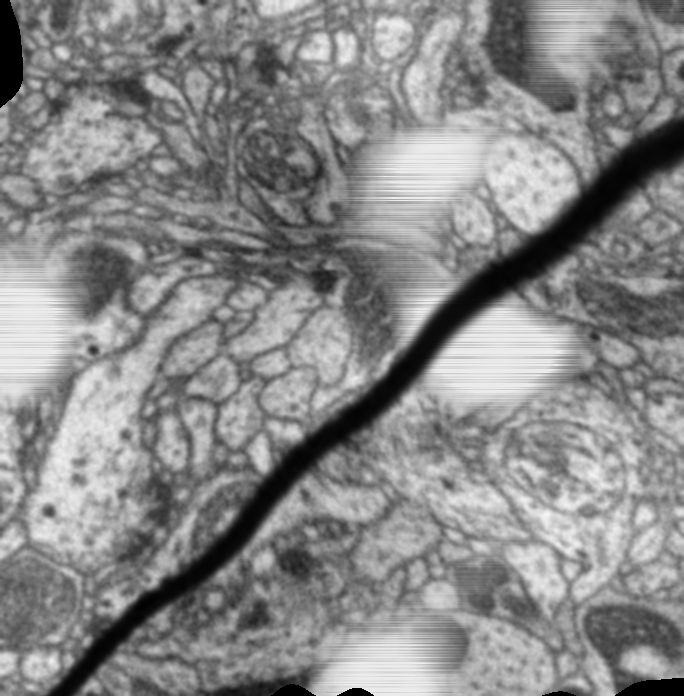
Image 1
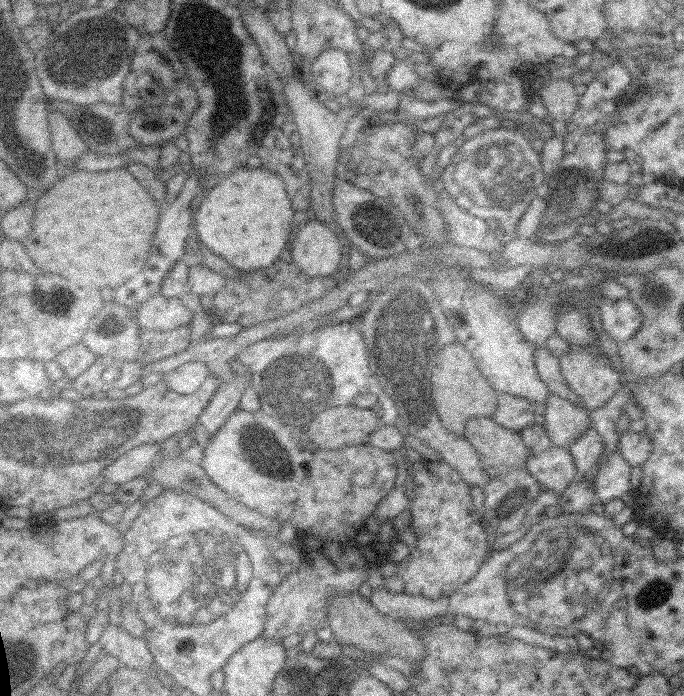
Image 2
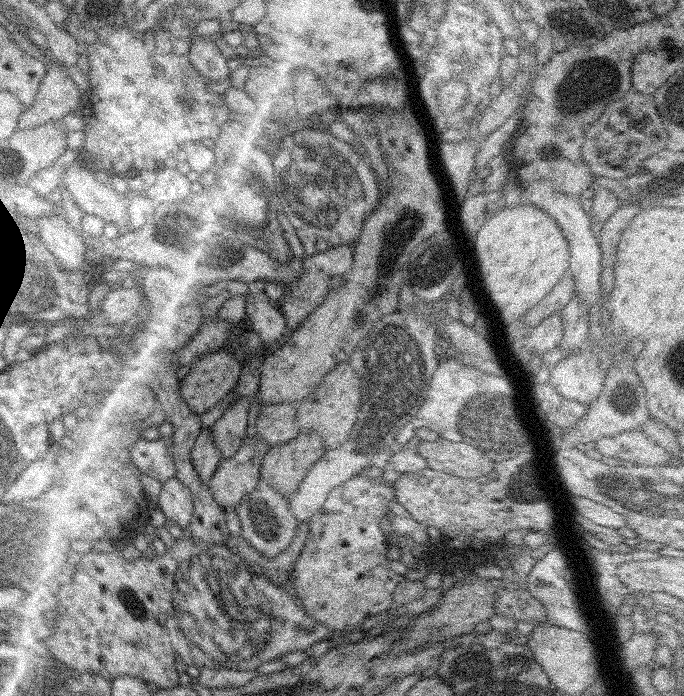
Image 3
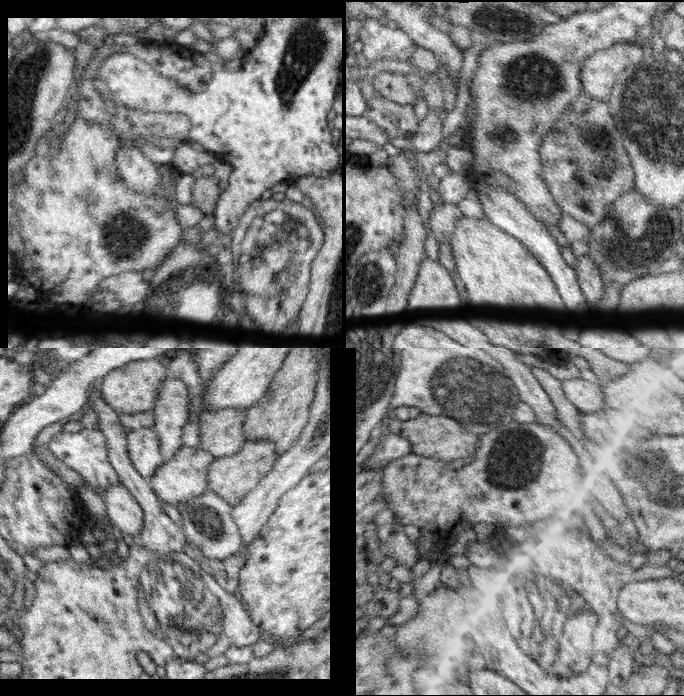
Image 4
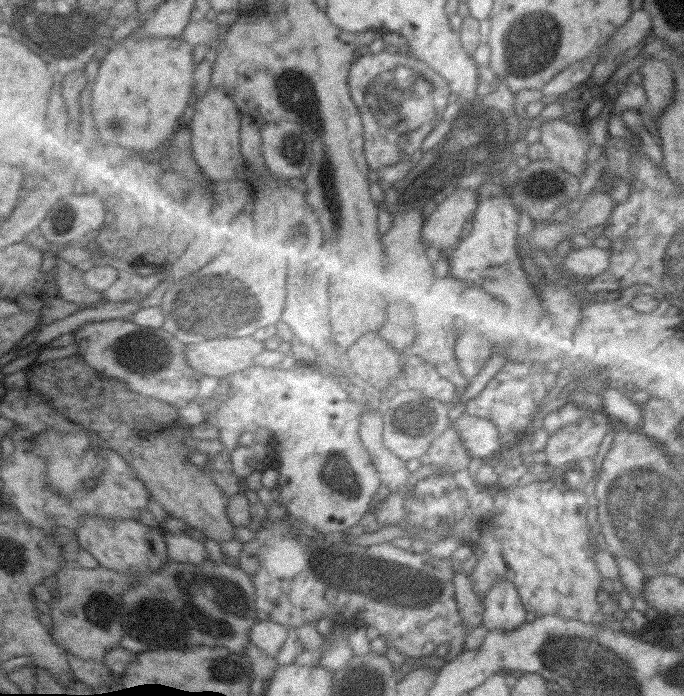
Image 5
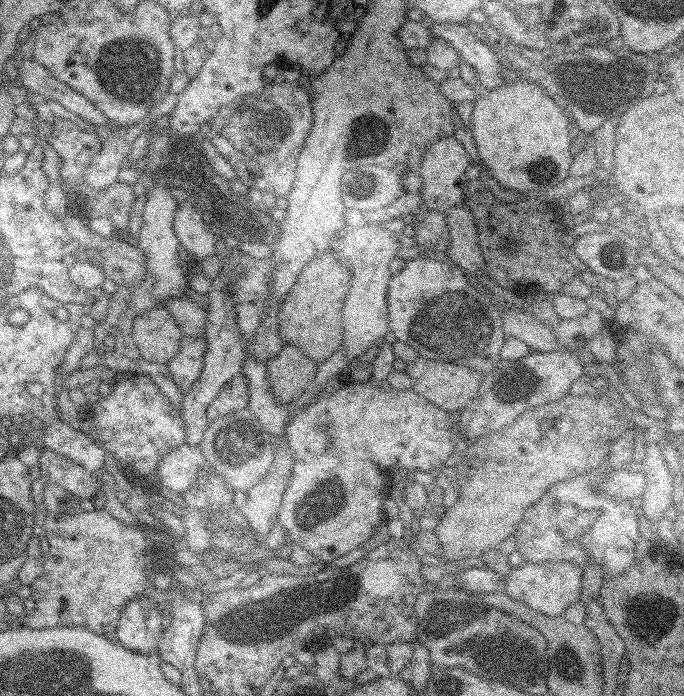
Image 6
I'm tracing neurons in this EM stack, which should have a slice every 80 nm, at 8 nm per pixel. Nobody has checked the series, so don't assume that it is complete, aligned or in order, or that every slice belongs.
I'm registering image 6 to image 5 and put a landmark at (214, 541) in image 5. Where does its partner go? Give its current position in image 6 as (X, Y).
(448, 570)

